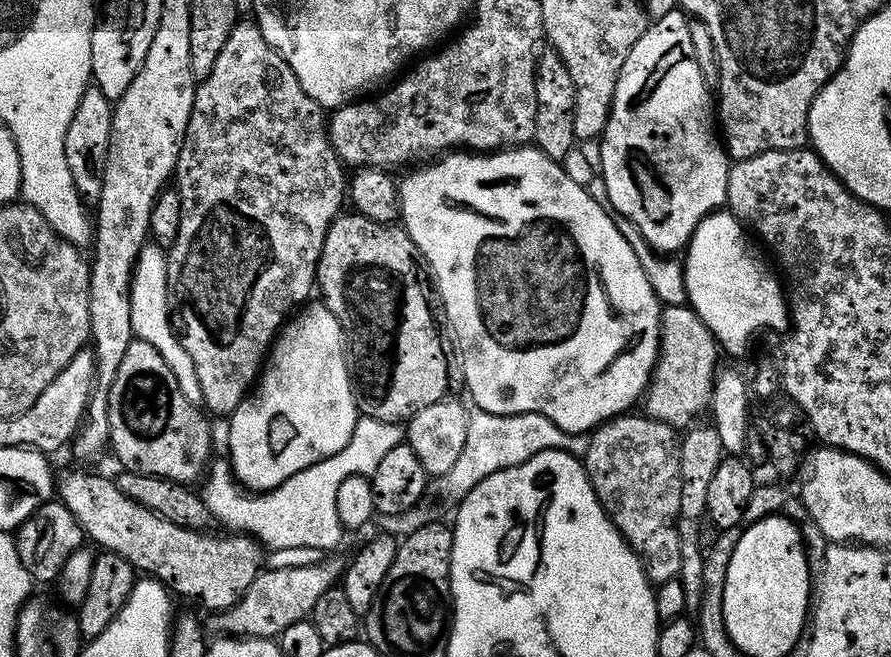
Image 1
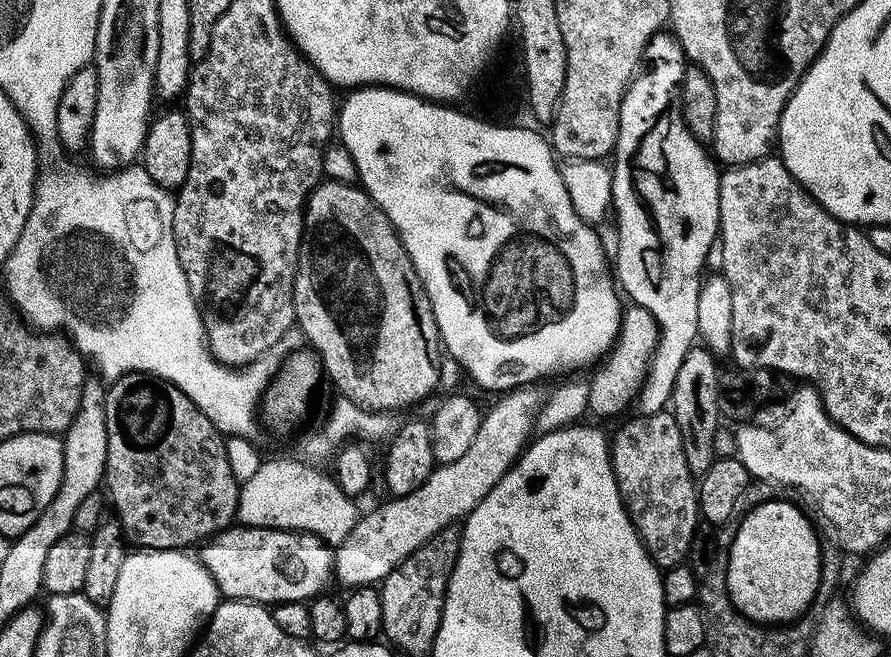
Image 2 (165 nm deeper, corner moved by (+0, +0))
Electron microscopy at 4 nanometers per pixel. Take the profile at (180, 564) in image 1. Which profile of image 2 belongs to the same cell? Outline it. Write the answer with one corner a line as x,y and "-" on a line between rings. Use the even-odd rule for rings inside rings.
233,526
220,532
211,540
205,540
198,552
198,559
201,564
206,566
206,570
210,574
210,578
214,578
214,582
218,586
221,597
224,600
250,600
253,604
263,604
265,606
275,606
285,604
286,602
308,602
313,598
321,595
325,591
324,588
328,583
333,583
334,569
336,567
336,557
333,549
325,544
323,540
318,539
314,534
309,532
285,532
283,528
249,528
247,526

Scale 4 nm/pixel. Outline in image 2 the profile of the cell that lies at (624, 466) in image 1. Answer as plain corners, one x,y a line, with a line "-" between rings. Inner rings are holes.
671,411
636,414
633,420
626,421
617,430
616,437
611,437
610,451
620,497
641,542
644,543
644,549
648,551
648,557
661,570
685,563
690,542
696,537
696,525
701,519
700,501
697,477
693,476
690,466
686,466
686,450
682,450
682,430
678,430
678,422

